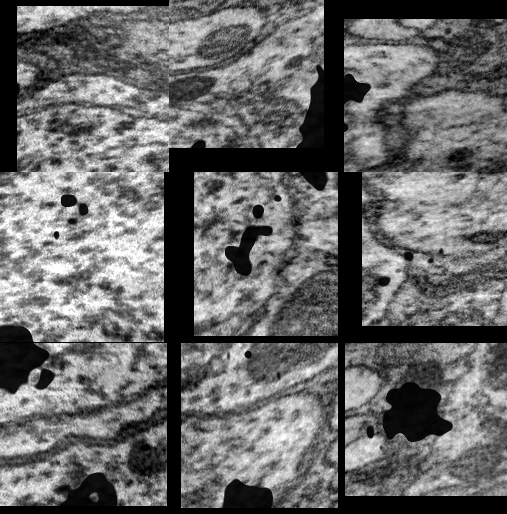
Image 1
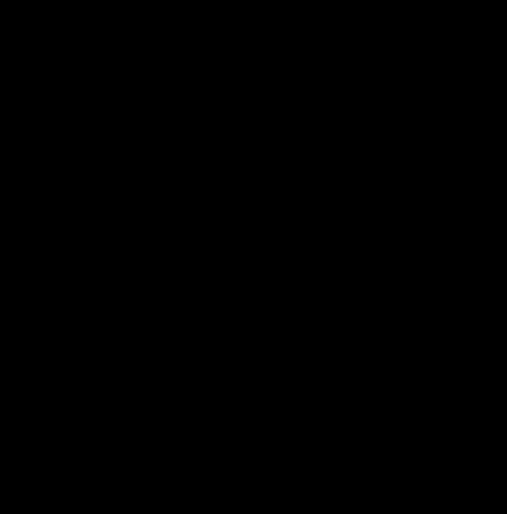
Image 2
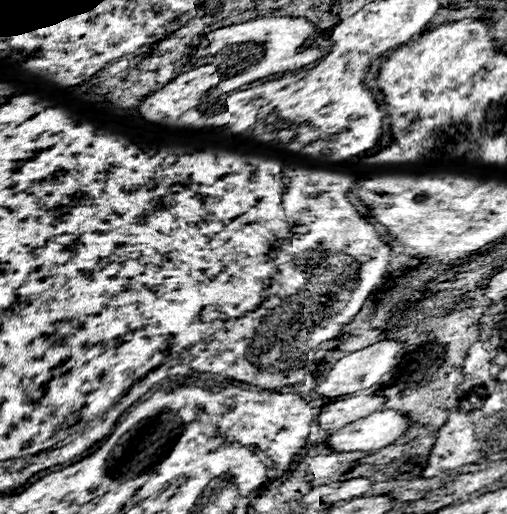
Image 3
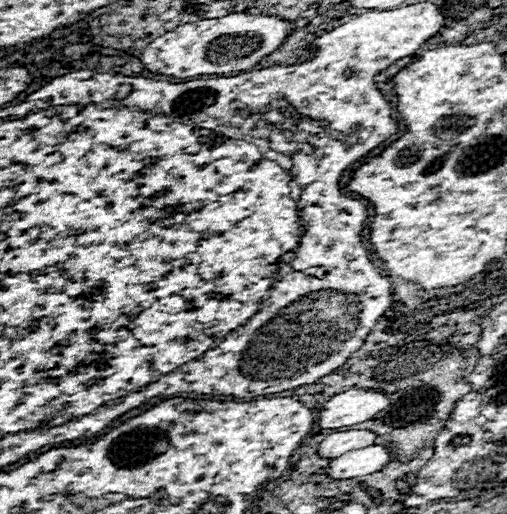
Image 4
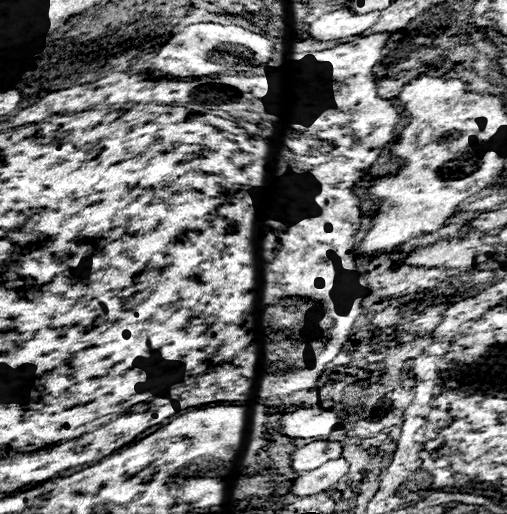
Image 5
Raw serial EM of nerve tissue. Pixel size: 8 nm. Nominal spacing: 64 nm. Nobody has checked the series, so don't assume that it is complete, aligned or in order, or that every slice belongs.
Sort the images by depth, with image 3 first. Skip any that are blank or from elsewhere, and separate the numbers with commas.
3, 4, 1, 5

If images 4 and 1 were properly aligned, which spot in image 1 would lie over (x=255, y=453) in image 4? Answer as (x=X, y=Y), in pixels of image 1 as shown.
(x=271, y=463)

